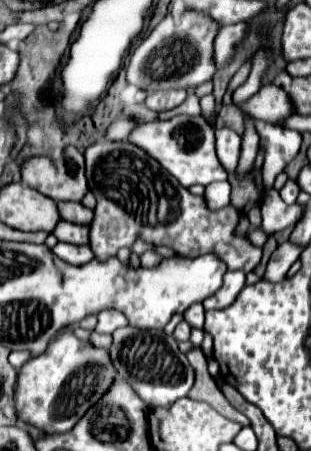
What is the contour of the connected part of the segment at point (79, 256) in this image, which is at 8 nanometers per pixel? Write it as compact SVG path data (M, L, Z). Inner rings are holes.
M62 241L56 243L56 247L52 249L52 253L56 257L60 257L62 261L70 263L70 265L86 265L88 261L94 259L90 247L72 247L70 243L62 243Z

